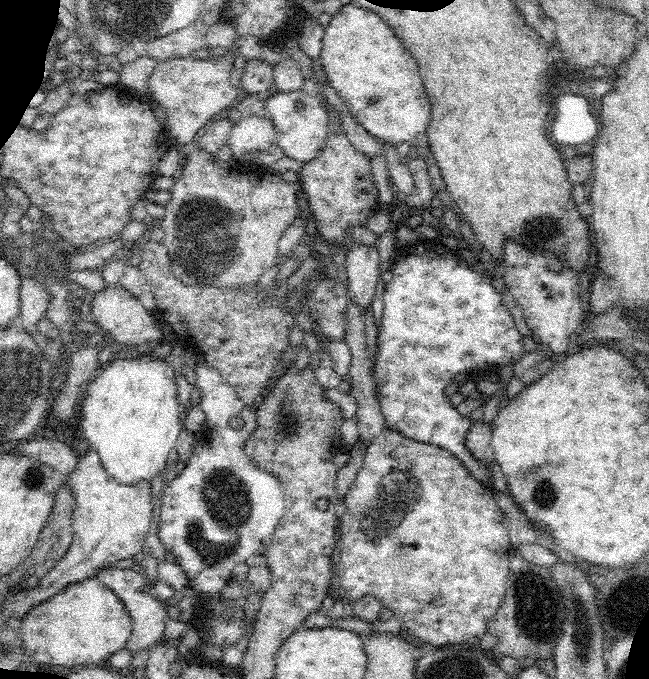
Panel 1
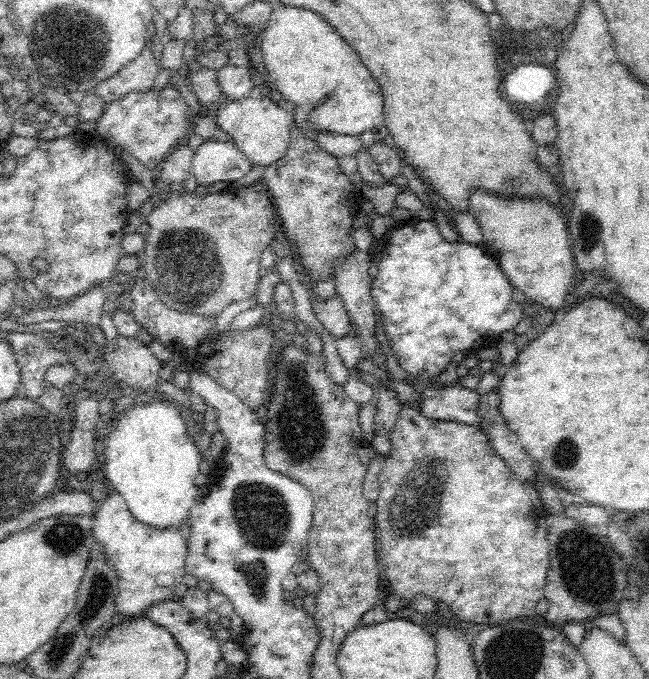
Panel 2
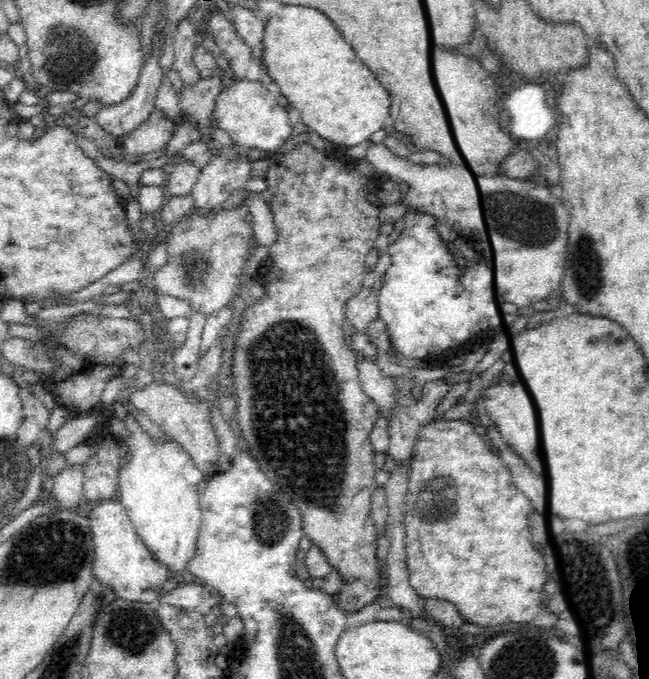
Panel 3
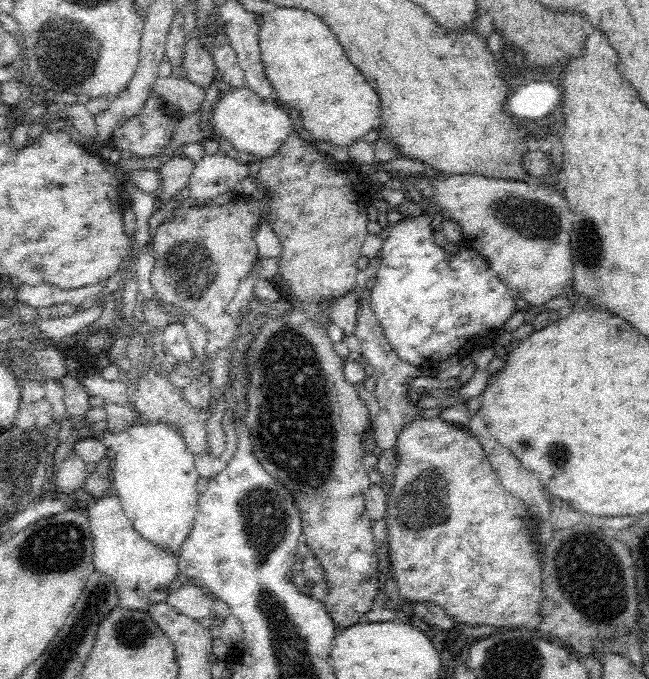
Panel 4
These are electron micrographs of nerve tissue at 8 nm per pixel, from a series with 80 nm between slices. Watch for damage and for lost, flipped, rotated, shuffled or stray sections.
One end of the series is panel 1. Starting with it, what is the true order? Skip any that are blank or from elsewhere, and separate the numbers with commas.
1, 2, 4, 3

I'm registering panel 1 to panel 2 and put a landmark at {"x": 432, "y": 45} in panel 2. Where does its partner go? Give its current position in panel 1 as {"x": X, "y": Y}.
{"x": 486, "y": 71}

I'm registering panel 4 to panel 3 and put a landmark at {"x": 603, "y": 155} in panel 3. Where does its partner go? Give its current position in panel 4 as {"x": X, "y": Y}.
{"x": 607, "y": 154}

